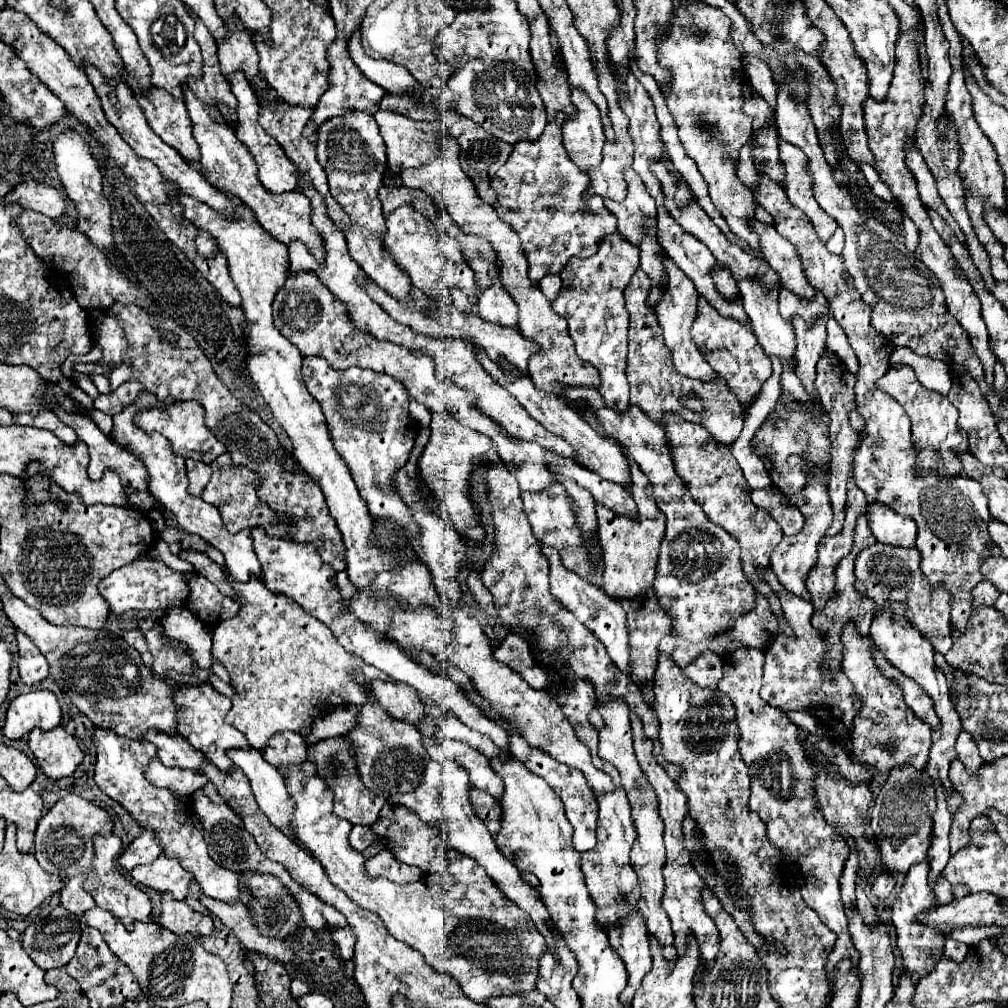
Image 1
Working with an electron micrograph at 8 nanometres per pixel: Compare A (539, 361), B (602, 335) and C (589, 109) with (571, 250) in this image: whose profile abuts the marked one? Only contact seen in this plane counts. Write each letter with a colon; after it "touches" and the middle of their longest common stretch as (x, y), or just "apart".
A: touches (520, 243)
B: touches (589, 255)
C: touches (567, 152)

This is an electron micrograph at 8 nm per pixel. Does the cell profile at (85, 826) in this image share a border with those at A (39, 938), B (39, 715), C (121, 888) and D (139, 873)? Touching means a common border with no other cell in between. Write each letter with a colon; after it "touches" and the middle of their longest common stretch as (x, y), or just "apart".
A: touches (67, 909)
B: apart
C: touches (93, 867)
D: apart

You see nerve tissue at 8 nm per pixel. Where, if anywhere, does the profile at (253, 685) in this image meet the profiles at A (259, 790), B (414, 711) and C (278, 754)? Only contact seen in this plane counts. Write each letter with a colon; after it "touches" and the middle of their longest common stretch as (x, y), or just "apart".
A: touches (255, 748)
B: touches (378, 679)
C: touches (281, 733)

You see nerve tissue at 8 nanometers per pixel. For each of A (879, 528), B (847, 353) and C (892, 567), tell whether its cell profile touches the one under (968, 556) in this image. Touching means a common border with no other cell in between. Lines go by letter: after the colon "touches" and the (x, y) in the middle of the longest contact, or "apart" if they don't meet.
A: touches (899, 514)
B: touches (848, 341)
C: touches (936, 585)

